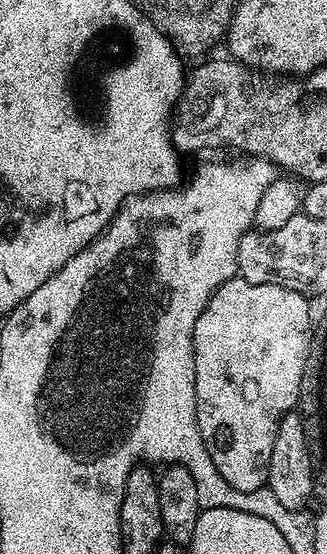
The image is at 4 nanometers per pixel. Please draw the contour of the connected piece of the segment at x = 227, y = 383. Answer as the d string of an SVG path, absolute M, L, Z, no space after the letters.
M240 275L223 283L211 295L193 336L197 418L203 443L211 455L211 463L235 487L235 491L266 488L271 463L271 447L275 447L275 431L287 413L297 409L297 400L307 359L310 325L309 297L278 285L247 283Z

